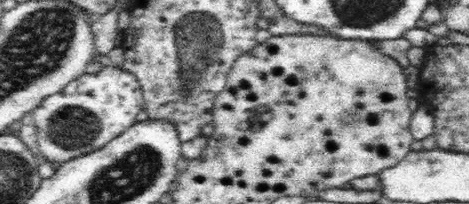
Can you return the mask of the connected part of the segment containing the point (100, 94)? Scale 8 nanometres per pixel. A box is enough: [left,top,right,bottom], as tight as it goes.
[32,67,144,165]

